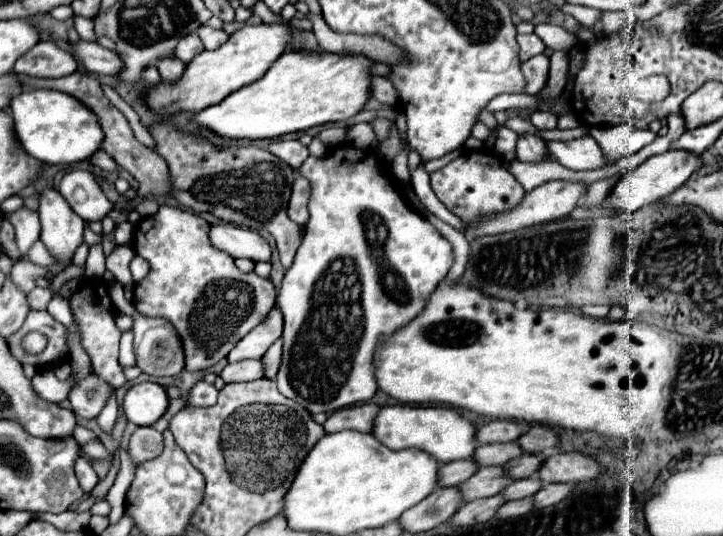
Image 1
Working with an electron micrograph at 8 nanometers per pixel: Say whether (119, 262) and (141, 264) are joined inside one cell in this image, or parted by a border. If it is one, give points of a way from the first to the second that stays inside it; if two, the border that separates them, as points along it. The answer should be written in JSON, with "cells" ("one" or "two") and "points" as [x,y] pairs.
{"cells":"two","points":[[134,283],[132,273],[130,270],[130,262],[133,260],[133,257],[136,254]]}

